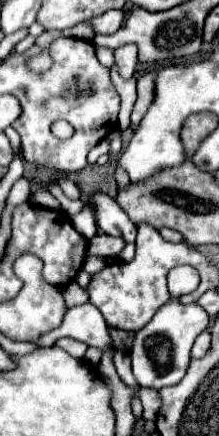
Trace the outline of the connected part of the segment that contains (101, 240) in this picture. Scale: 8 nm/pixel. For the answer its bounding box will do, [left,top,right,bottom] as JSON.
[87,233,125,255]

